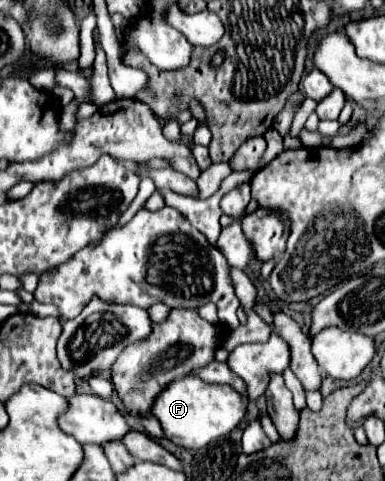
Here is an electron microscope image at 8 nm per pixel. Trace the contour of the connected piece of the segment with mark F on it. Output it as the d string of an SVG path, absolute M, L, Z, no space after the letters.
M190 375L170 383L168 389L164 389L154 401L152 413L162 423L166 437L174 445L180 445L184 449L202 449L240 427L246 417L246 407L248 405L242 395L236 393L230 385L214 387L210 383L204 383L200 377Z

